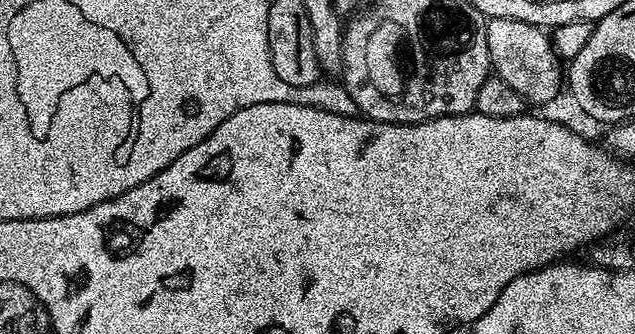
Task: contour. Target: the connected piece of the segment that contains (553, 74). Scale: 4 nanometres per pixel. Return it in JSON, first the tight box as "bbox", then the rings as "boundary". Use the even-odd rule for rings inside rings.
{"bbox":[485,16,563,105],"boundary":[[[499,16],[490,19],[485,29],[492,71],[500,80],[507,82],[515,94],[533,105],[549,104],[563,92],[563,61],[554,50],[550,33],[544,27]]]}

